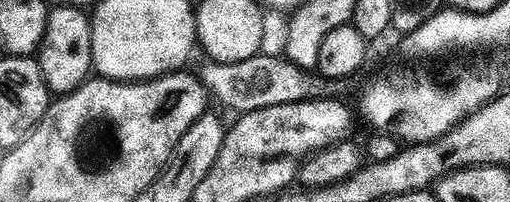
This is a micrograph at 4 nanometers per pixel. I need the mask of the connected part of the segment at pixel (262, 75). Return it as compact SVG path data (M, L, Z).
M259 55L241 61L240 63L232 63L231 65L220 65L217 63L206 63L200 72L200 80L206 87L207 93L215 102L218 101L226 109L235 109L238 115L251 113L252 111L260 111L268 107L276 107L277 105L291 105L297 101L307 100L306 81L302 78L303 70L298 65L291 63L289 60L278 57L266 57L267 55Z

